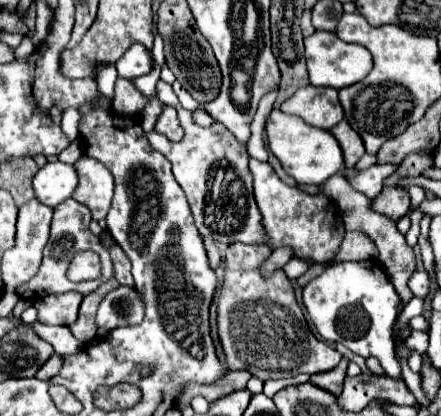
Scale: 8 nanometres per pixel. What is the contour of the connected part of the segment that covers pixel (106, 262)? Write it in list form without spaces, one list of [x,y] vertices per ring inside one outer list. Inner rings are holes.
[[[68,198],[64,200],[62,204],[58,204],[54,208],[54,218],[52,218],[52,230],[50,230],[50,240],[44,248],[44,262],[38,270],[38,274],[24,282],[22,286],[16,288],[16,294],[24,300],[38,300],[38,296],[48,296],[48,294],[62,294],[62,292],[70,292],[70,290],[76,290],[80,294],[90,294],[92,290],[96,290],[102,282],[106,282],[108,278],[112,278],[112,260],[108,256],[108,252],[102,248],[100,244],[100,238],[94,236],[88,228],[92,216],[90,216],[90,210],[86,210],[82,204],[78,204],[76,200]],[[82,250],[92,250],[100,256],[100,262],[102,262],[102,274],[98,280],[90,280],[90,282],[82,282],[82,284],[74,284],[66,278],[66,270],[68,270],[68,264],[72,262],[74,254],[76,252],[82,252]]]

